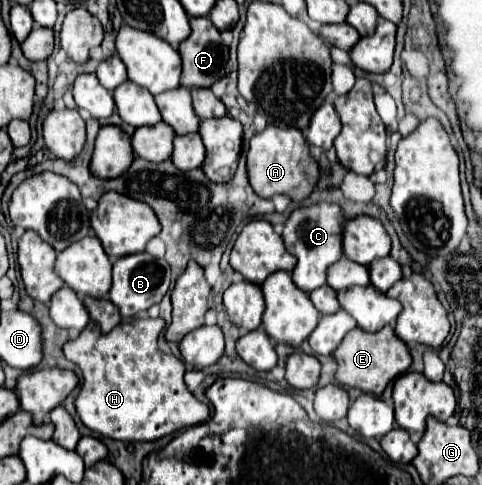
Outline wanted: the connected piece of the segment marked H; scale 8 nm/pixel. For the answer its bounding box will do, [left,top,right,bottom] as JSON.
[64,318,210,442]

